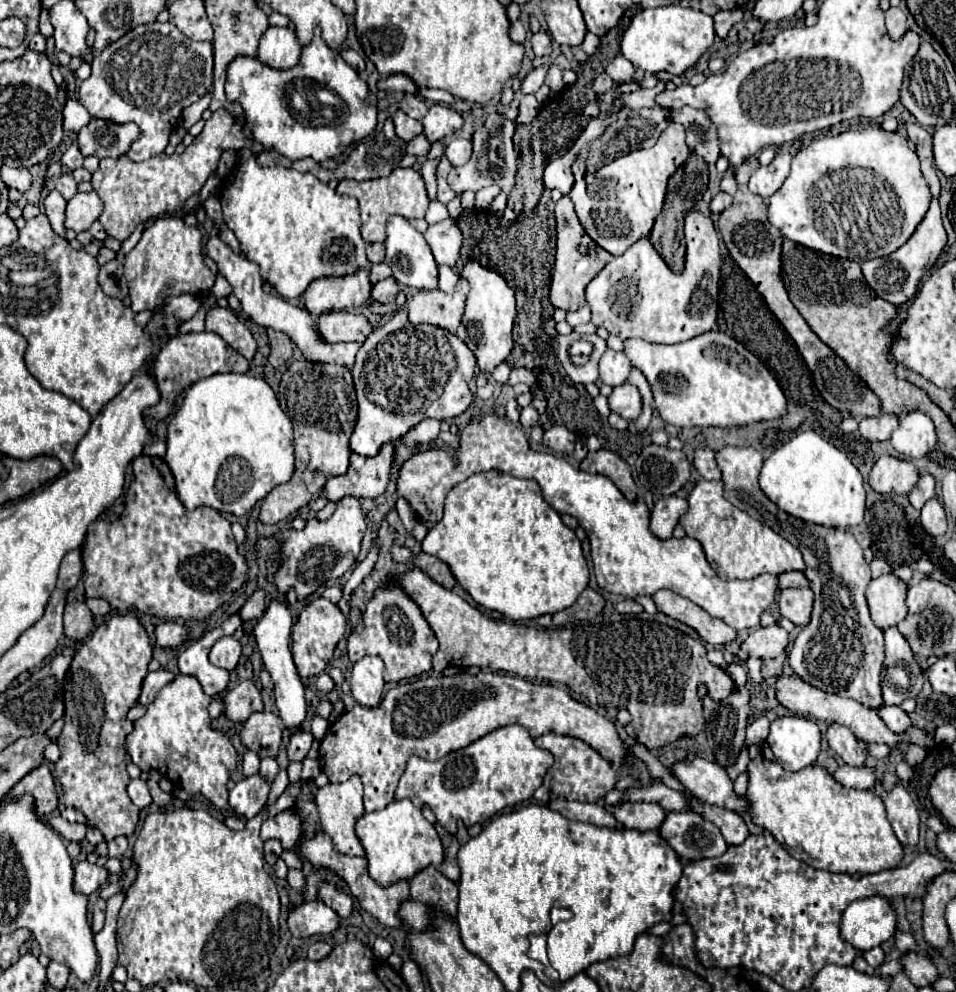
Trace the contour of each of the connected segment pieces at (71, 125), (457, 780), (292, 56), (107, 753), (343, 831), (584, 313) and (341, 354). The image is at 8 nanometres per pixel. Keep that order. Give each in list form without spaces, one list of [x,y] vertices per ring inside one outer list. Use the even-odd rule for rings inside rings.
[[[67,97],[63,115],[65,115],[65,123],[63,125],[65,125],[65,129],[71,129],[71,131],[81,131],[91,121],[91,115],[87,113],[87,109],[83,105],[79,105],[77,101],[69,99],[69,97]]]
[[[505,725],[483,735],[475,743],[445,755],[443,759],[425,761],[421,757],[411,757],[395,791],[395,799],[409,797],[417,807],[423,803],[429,805],[437,821],[455,835],[457,819],[461,819],[465,827],[475,823],[483,825],[505,807],[529,801],[541,787],[551,763],[553,755],[535,747],[525,727]]]
[[[269,27],[259,43],[257,59],[275,69],[289,69],[299,61],[301,45],[293,29]]]
[[[133,611],[111,613],[105,617],[101,625],[95,627],[95,631],[79,647],[65,681],[65,727],[59,735],[61,759],[53,767],[63,787],[65,805],[79,809],[87,817],[87,823],[103,833],[105,841],[113,841],[119,835],[125,837],[133,835],[139,823],[139,807],[133,805],[133,801],[127,797],[129,775],[125,771],[125,737],[133,731],[133,723],[127,721],[127,711],[137,703],[151,655],[153,655],[151,639],[141,621],[137,619],[137,615]],[[95,679],[99,683],[99,691],[103,697],[103,713],[101,713],[101,697],[95,697]]]
[[[353,775],[351,779],[347,779],[343,783],[329,783],[329,785],[321,787],[315,797],[315,803],[319,809],[321,829],[325,833],[329,833],[329,837],[333,839],[333,847],[345,855],[365,857],[365,849],[355,835],[355,821],[357,821],[357,817],[363,815],[363,783],[361,783],[361,779],[357,775]]]
[[[589,305],[581,307],[579,311],[567,313],[567,323],[569,323],[571,327],[575,327],[575,325],[581,325],[581,323],[589,323],[589,321],[591,321],[591,309],[589,309]]]
[[[211,237],[207,241],[207,255],[213,257],[213,261],[219,267],[219,273],[225,275],[225,279],[231,283],[233,287],[233,295],[241,301],[243,311],[259,325],[263,327],[273,327],[277,331],[287,333],[293,341],[297,341],[299,349],[305,353],[305,357],[309,361],[323,361],[323,363],[341,363],[347,367],[353,367],[355,363],[355,353],[357,353],[357,343],[335,343],[335,345],[327,345],[323,343],[323,339],[317,335],[315,329],[315,319],[311,313],[301,313],[305,309],[299,309],[283,299],[277,299],[269,293],[263,291],[263,281],[261,281],[261,269],[257,263],[251,263],[247,257],[235,253],[229,245],[225,245],[219,237]]]

